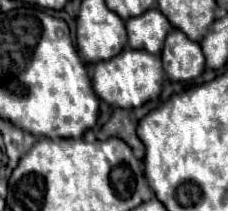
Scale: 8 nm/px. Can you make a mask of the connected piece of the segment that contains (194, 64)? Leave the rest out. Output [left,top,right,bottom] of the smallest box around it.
[160,30,204,82]

